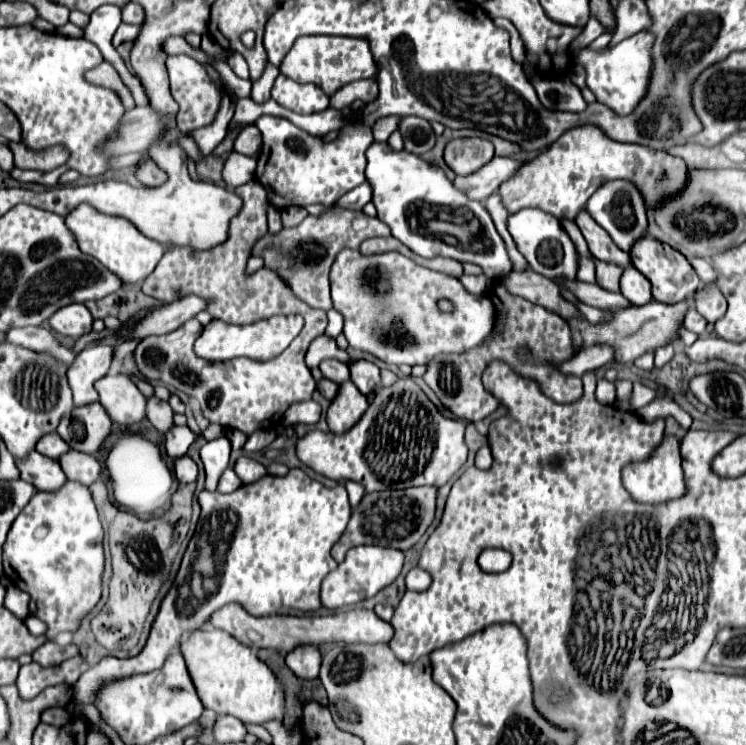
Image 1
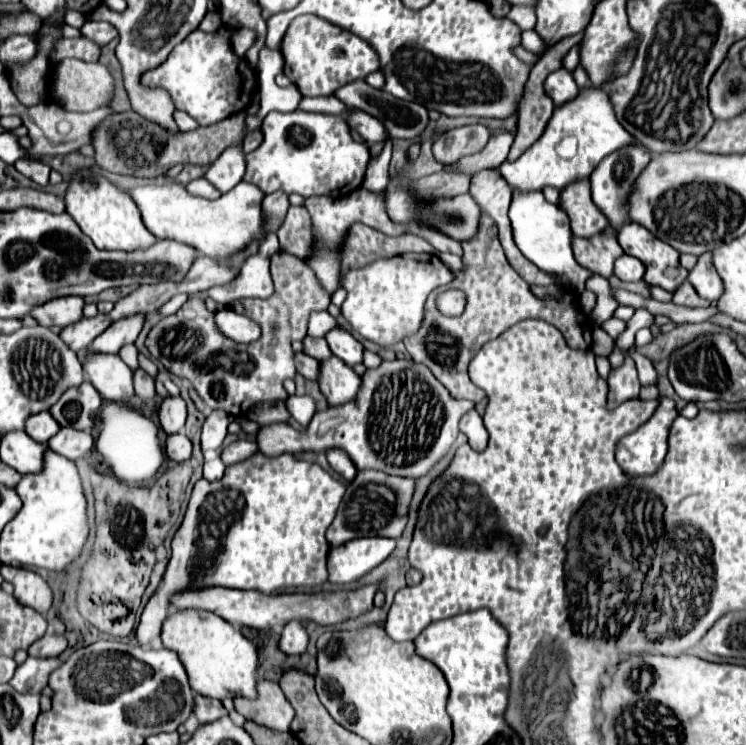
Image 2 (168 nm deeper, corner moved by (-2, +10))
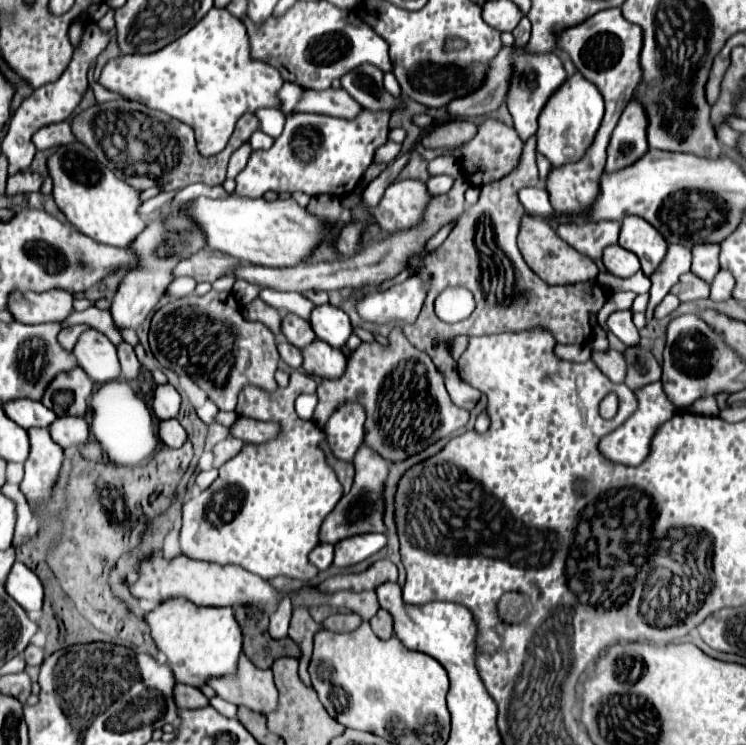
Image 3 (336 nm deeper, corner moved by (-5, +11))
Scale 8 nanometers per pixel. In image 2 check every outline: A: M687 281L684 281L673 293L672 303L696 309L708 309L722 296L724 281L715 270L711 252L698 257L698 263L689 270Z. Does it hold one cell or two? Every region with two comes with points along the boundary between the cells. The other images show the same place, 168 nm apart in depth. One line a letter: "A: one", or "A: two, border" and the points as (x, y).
A: two, border (687, 280), (699, 295), (712, 303)

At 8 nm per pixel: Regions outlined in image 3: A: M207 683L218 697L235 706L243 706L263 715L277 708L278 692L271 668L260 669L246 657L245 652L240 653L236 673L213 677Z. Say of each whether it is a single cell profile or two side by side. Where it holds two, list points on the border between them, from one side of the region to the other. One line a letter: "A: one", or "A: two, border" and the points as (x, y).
A: one

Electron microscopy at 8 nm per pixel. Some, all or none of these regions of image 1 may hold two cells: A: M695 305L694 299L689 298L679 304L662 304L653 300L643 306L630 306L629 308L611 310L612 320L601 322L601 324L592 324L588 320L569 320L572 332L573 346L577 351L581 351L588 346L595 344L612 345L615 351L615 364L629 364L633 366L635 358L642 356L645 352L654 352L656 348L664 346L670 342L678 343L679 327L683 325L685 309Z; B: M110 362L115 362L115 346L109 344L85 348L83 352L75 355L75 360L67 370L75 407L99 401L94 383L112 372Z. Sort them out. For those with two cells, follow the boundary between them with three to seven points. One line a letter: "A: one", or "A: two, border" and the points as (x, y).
A: one
B: one

